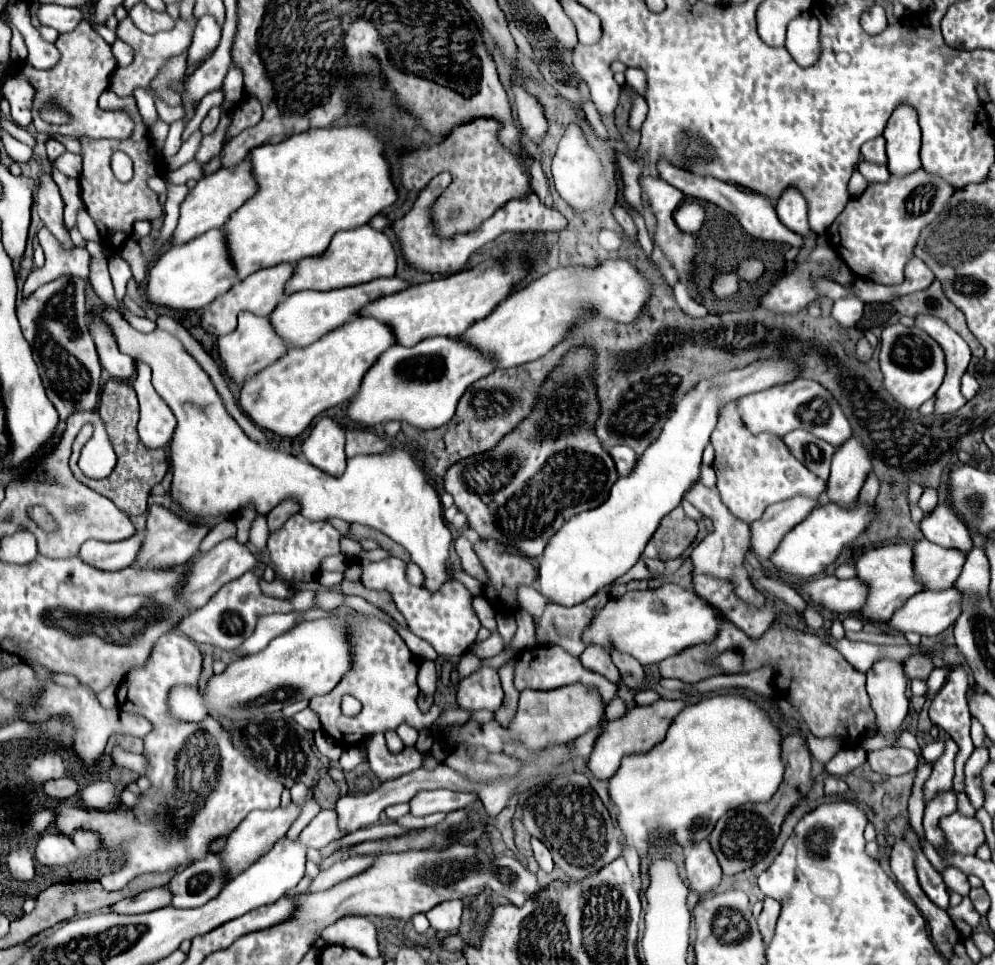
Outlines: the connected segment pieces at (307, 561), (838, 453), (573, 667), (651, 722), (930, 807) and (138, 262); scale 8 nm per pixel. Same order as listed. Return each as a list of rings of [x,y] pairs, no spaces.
[[[293,514],[279,530],[269,536],[267,548],[271,560],[277,568],[277,576],[283,580],[315,580],[319,572],[319,564],[325,556],[340,553],[341,534],[329,522],[311,522],[303,518],[303,514]]]
[[[847,438],[833,454],[831,476],[827,480],[827,498],[841,506],[851,506],[871,470],[869,450],[861,438]]]
[[[535,646],[535,648],[524,650],[523,654],[519,654],[515,658],[515,672],[513,672],[515,688],[521,688],[521,690],[527,690],[527,688],[531,688],[531,690],[555,690],[555,688],[569,686],[575,682],[597,688],[597,692],[605,704],[609,704],[619,690],[617,684],[609,682],[605,676],[601,676],[597,672],[587,670],[579,658],[570,655],[561,646]]]
[[[657,700],[651,706],[635,706],[633,710],[629,710],[625,716],[621,716],[619,720],[613,720],[605,726],[603,734],[597,738],[593,754],[589,758],[589,770],[595,774],[595,778],[599,780],[609,780],[621,766],[621,760],[629,754],[641,754],[641,752],[649,752],[653,746],[657,746],[665,734],[667,728],[671,726],[673,718],[685,708],[687,704],[683,700]]]
[[[953,788],[935,794],[927,802],[925,816],[923,816],[923,828],[925,828],[927,842],[931,842],[935,848],[941,846],[941,830],[939,830],[937,822],[941,820],[941,816],[947,816],[947,814],[951,814],[955,810],[957,810],[957,794],[955,794]]]
[[[129,238],[129,240],[125,242],[125,246],[119,250],[119,256],[131,266],[131,270],[133,270],[133,280],[135,280],[137,284],[143,284],[145,278],[147,278],[147,260],[145,260],[139,244],[137,244],[133,238]]]

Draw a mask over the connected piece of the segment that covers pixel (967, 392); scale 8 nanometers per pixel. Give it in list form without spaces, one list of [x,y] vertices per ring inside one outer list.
[[[971,370],[965,372],[965,374],[961,376],[961,394],[963,394],[963,398],[969,400],[969,398],[973,396],[973,392],[977,392],[977,388],[979,388],[979,378],[977,378],[977,374],[973,374]]]

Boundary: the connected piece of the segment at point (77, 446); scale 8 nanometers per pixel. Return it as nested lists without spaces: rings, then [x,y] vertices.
[[[111,378],[103,390],[101,390],[101,402],[99,402],[99,414],[107,426],[107,434],[111,438],[111,444],[115,448],[117,454],[117,466],[115,470],[103,478],[103,480],[89,480],[81,472],[78,466],[80,452],[82,447],[91,438],[93,434],[93,427],[90,423],[84,425],[80,433],[76,437],[70,457],[70,468],[74,476],[83,484],[87,484],[91,490],[109,496],[109,500],[113,500],[121,510],[125,510],[129,516],[141,516],[147,510],[147,496],[151,492],[151,488],[155,484],[159,484],[167,470],[169,470],[169,460],[167,460],[167,452],[165,448],[145,448],[139,440],[137,434],[137,420],[139,420],[139,404],[137,404],[137,396],[135,390],[131,388],[129,382],[119,382],[115,378]]]

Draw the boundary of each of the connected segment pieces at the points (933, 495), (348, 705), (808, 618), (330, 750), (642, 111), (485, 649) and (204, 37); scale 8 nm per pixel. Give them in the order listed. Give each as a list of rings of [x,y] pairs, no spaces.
[[[923,488],[923,494],[921,494],[921,498],[919,498],[919,506],[921,506],[921,510],[925,512],[925,514],[929,514],[935,506],[937,506],[937,490],[935,488]]]
[[[346,695],[342,699],[341,709],[345,715],[354,716],[361,711],[361,703],[350,695]]]
[[[807,602],[807,608],[805,608],[803,614],[805,614],[805,622],[807,622],[807,624],[821,628],[821,624],[823,624],[823,616],[819,614],[819,610],[817,610],[811,602]]]
[[[322,729],[314,733],[314,743],[320,753],[328,757],[331,762],[338,762],[343,753],[343,748]]]
[[[635,94],[633,110],[631,110],[631,118],[629,118],[629,126],[633,130],[639,130],[641,124],[643,124],[643,120],[645,120],[645,116],[647,116],[647,102],[639,94]]]
[[[491,632],[491,636],[485,640],[485,642],[481,642],[481,644],[473,644],[469,650],[471,652],[475,652],[479,658],[493,658],[493,656],[497,656],[501,650],[505,648],[505,642],[503,642],[503,638],[499,636],[499,632]]]
[[[205,16],[197,22],[195,34],[193,34],[193,42],[189,46],[189,62],[199,62],[203,58],[207,58],[211,54],[213,48],[217,48],[217,42],[221,38],[221,26],[217,26],[213,22],[213,18]]]

